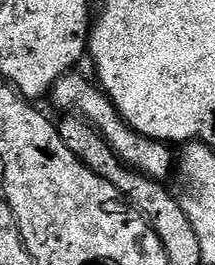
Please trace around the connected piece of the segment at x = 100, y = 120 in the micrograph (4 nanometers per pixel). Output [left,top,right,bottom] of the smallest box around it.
[49,71,177,182]

